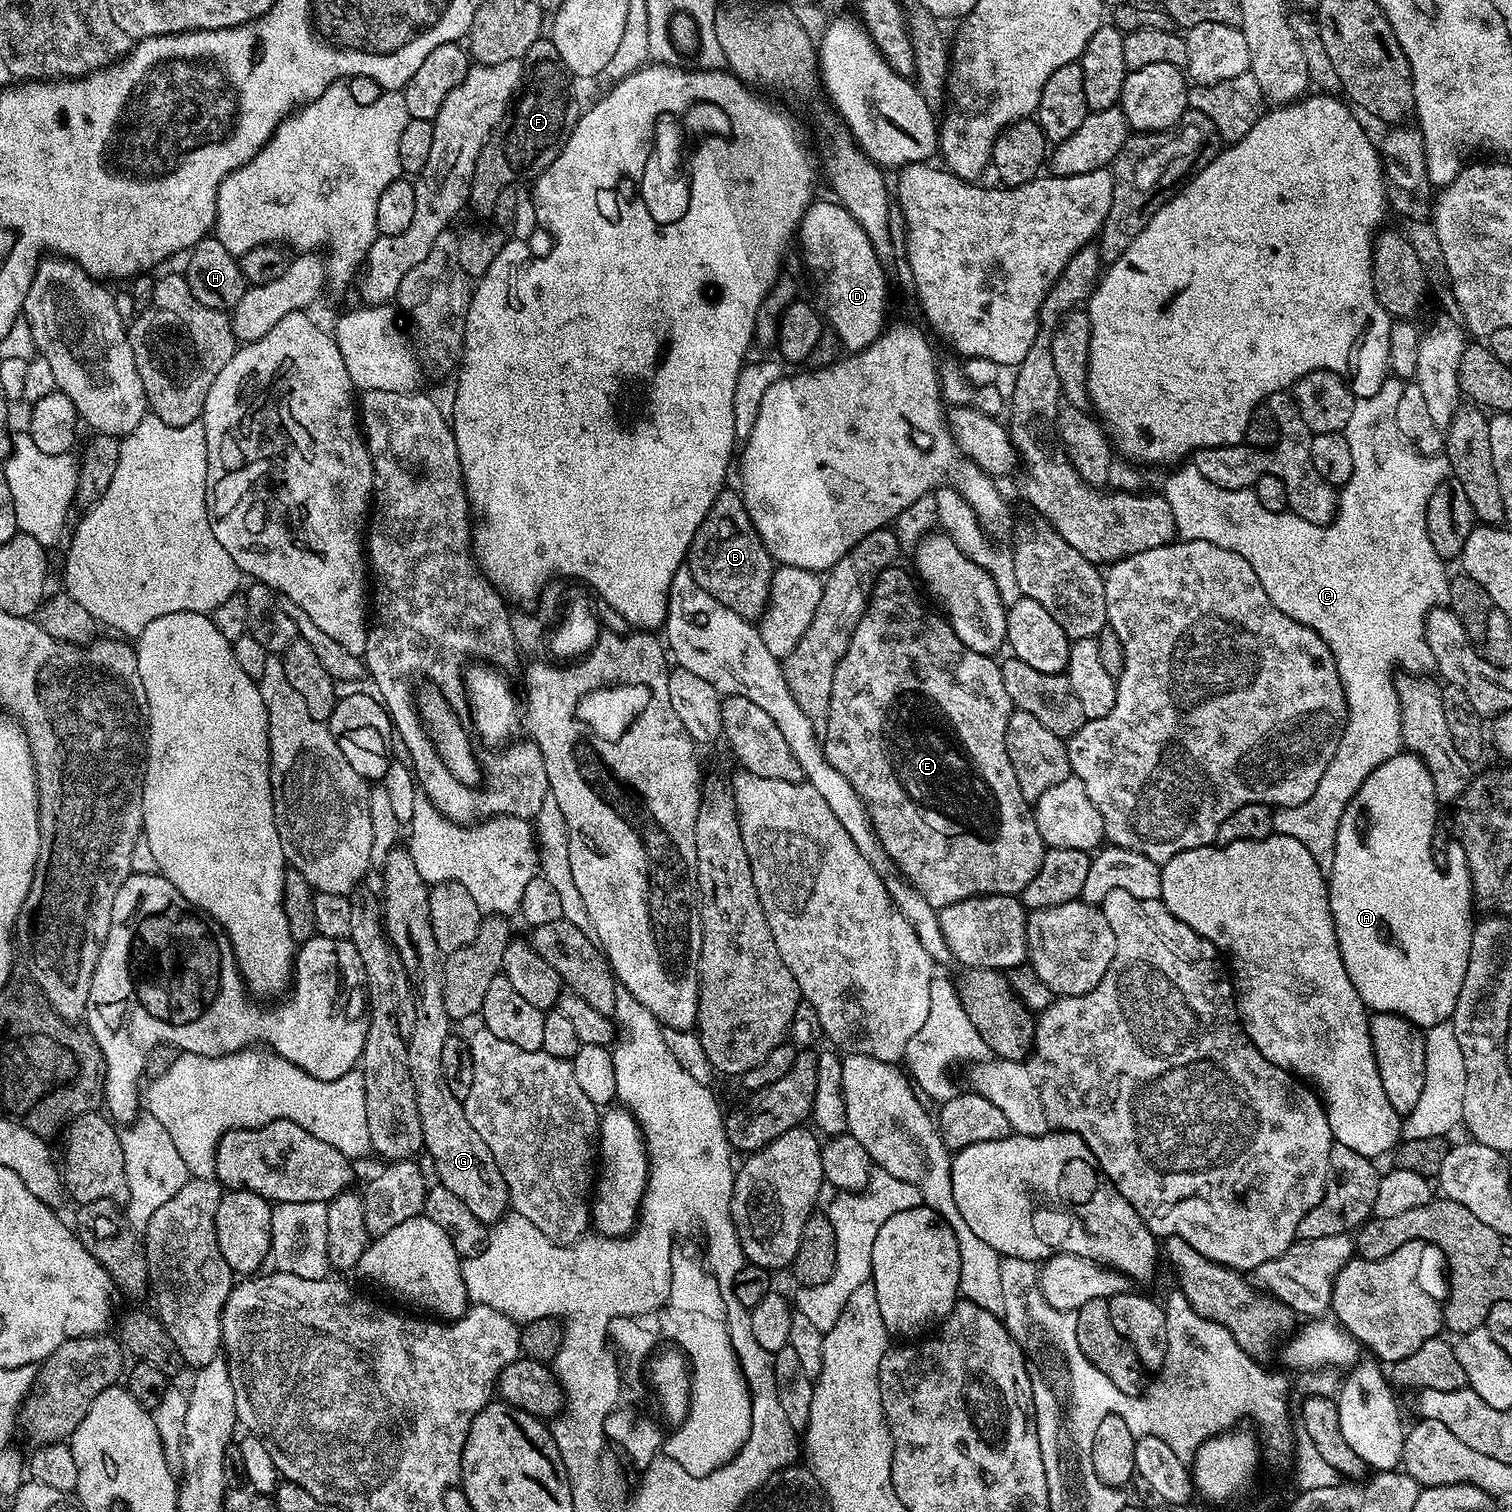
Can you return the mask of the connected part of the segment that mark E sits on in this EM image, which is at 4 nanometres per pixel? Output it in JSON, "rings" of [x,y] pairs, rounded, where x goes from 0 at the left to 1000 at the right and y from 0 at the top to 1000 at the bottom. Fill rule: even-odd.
{"rings":[[[591,374],[585,376],[579,382],[574,395],[574,401],[566,412],[560,433],[557,433],[552,443],[552,451],[549,454],[549,470],[546,477],[548,487],[546,486],[544,489],[545,500],[548,502],[548,506],[554,509],[554,512],[557,512],[557,515],[560,515],[560,517],[562,517],[562,520],[571,529],[577,542],[577,548],[595,579],[607,588],[615,599],[621,602],[642,593],[674,593],[675,590],[681,586],[684,578],[687,578],[692,559],[689,552],[687,552],[687,546],[681,532],[678,531],[676,522],[673,522],[673,515],[671,512],[671,507],[668,507],[668,499],[665,499],[665,478],[668,478],[668,472],[671,469],[668,459],[665,459],[665,454],[663,451],[661,439],[655,434],[647,434],[644,430],[642,430],[642,427],[639,427],[639,425],[636,425],[636,422],[631,419],[630,413],[621,404],[608,399],[606,395],[606,384],[601,381],[595,374]]]}

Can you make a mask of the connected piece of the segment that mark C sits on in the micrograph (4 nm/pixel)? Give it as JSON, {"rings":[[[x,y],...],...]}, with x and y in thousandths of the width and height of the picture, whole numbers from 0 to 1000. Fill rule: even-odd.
{"rings":[[[916,250],[911,259],[897,264],[896,271],[893,274],[893,279],[890,279],[888,284],[890,292],[893,292],[893,301],[896,302],[896,311],[891,319],[886,323],[884,340],[880,347],[867,346],[854,337],[848,339],[837,337],[837,335],[835,335],[835,332],[832,332],[828,323],[811,324],[808,321],[803,321],[803,319],[798,319],[798,316],[795,316],[795,313],[790,308],[786,308],[786,310],[778,309],[775,311],[778,311],[778,312],[775,312],[771,316],[770,323],[769,323],[769,327],[771,329],[771,332],[774,332],[774,338],[776,339],[776,348],[780,357],[797,357],[803,361],[808,361],[811,364],[824,369],[824,372],[827,372],[829,380],[832,380],[832,385],[835,385],[835,390],[837,390],[841,400],[845,403],[848,403],[848,406],[856,409],[856,411],[869,417],[872,419],[872,422],[874,422],[874,425],[878,426],[880,433],[882,435],[885,448],[888,451],[888,456],[892,465],[892,475],[889,483],[886,485],[886,490],[884,492],[882,501],[880,501],[880,507],[877,507],[877,509],[874,509],[874,515],[872,515],[872,520],[869,520],[869,525],[866,525],[866,528],[864,528],[864,530],[853,534],[844,534],[841,538],[843,541],[842,551],[845,553],[853,553],[857,555],[858,557],[861,557],[861,560],[864,560],[864,563],[868,565],[869,570],[872,570],[872,573],[876,578],[880,577],[882,573],[882,560],[885,552],[885,544],[888,541],[893,528],[896,528],[896,525],[898,524],[901,517],[903,517],[903,515],[906,515],[906,512],[909,512],[909,509],[911,507],[914,507],[914,504],[922,501],[927,496],[926,462],[923,458],[923,450],[922,446],[921,447],[921,444],[923,443],[923,439],[927,439],[929,441],[928,444],[931,446],[944,446],[948,444],[948,440],[946,433],[946,427],[942,424],[942,411],[944,410],[944,404],[946,402],[953,401],[958,396],[959,378],[955,376],[957,376],[956,371],[952,370],[952,367],[950,366],[946,358],[946,353],[943,351],[943,335],[946,332],[946,327],[948,327],[948,324],[953,319],[958,317],[959,310],[958,305],[954,301],[940,301],[929,291],[925,284],[923,281],[925,263],[927,263],[929,255],[929,252],[925,250]]]}

